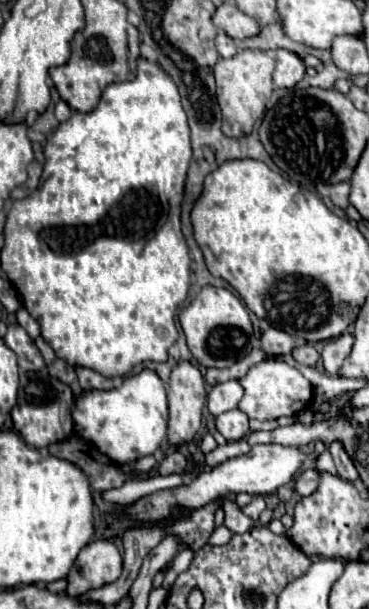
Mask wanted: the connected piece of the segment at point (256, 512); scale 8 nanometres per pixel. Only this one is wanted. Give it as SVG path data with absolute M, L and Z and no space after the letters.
M255 495L253 501L251 501L249 505L243 507L243 513L245 513L247 517L251 517L253 521L257 521L263 509L265 509L265 501L263 501L263 497L261 497L261 495Z

